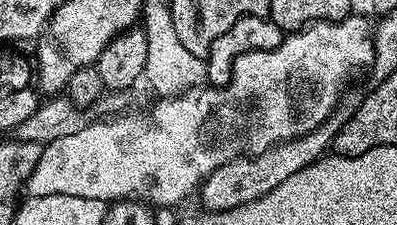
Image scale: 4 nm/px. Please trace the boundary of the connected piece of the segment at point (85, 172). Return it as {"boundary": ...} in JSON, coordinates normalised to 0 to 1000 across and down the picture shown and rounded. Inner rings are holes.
{"boundary":[[[877,71],[861,80],[856,98],[788,98],[778,116],[763,120],[725,147],[708,196],[698,196],[693,222],[632,222],[622,240],[610,240],[592,258],[592,280],[582,307],[582,351],[564,382],[514,378],[509,391],[484,391],[469,418],[448,418],[441,436],[401,436],[393,471],[373,507],[330,507],[310,498],[297,516],[272,520],[272,542],[222,538],[217,560],[207,560],[184,604],[164,604],[164,622],[144,622],[134,640],[111,649],[103,676],[103,711],[93,711],[93,747],[68,787],[63,844],[81,880],[103,871],[204,871],[224,889],[254,889],[272,907],[287,907],[302,889],[350,884],[383,920],[441,916],[448,898],[461,898],[481,858],[504,840],[506,813],[521,796],[547,747],[592,716],[594,702],[615,693],[640,693],[665,684],[688,649],[700,649],[718,631],[736,631],[741,613],[768,604],[811,560],[826,524],[846,502],[844,467],[854,453],[854,431],[864,418],[864,396],[874,382],[874,342],[894,329],[902,311],[919,316],[937,289],[945,258],[945,160],[940,147],[940,98],[924,80],[894,80]]]}

